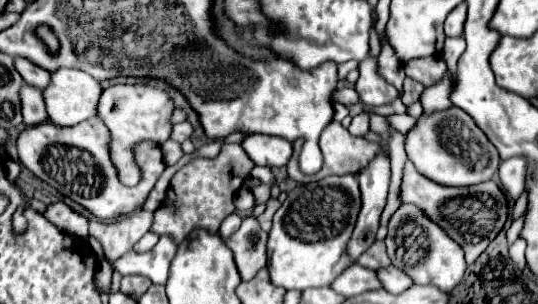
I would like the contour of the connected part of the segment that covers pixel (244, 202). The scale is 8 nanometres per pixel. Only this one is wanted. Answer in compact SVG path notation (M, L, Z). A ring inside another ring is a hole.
M243 186L237 194L235 194L235 208L237 208L237 212L239 214L243 214L243 212L247 212L247 210L253 210L253 194L251 194L251 190L247 188L247 186Z

